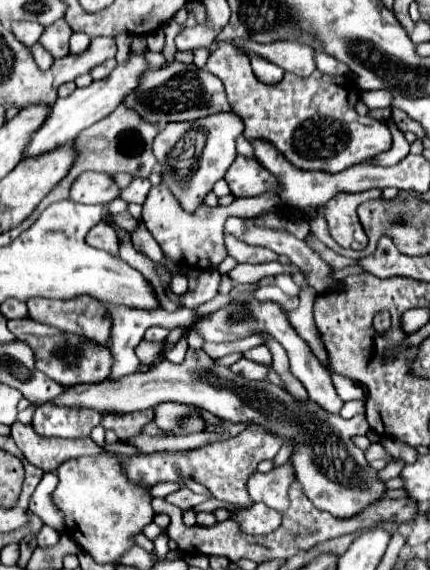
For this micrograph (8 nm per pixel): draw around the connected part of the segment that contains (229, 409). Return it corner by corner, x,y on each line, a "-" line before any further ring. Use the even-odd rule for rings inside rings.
188,348
186,352
186,362
182,366
174,366
170,362
158,362
146,372
134,372
130,376
122,376
122,380
104,380
100,384
76,384
76,386
64,386
64,392
52,400
54,406
66,406
66,408
92,408
98,412
119,411
134,412
145,410
162,404
162,402
184,402
184,404
196,404
220,420
232,420
232,422
246,422
246,424
262,424
270,426
270,432
278,432
282,438
292,438
296,442
296,452
290,456
290,462
294,464
294,474
296,480
302,484
302,490
310,498
310,502
320,508
330,512
334,518
354,518
368,506
376,504
378,500
384,498
384,492
388,490
386,484
380,480
378,470
374,470
360,448
352,444
354,434
366,434
370,426
366,424
366,416
360,412
350,420
344,418
334,418
334,426
322,426
322,408
318,404
308,402
298,402
294,400
286,390
282,390
276,384
268,384
264,380
260,382
250,382
242,380
242,376
232,374
226,366
216,366
210,356
206,356
204,350
194,350

